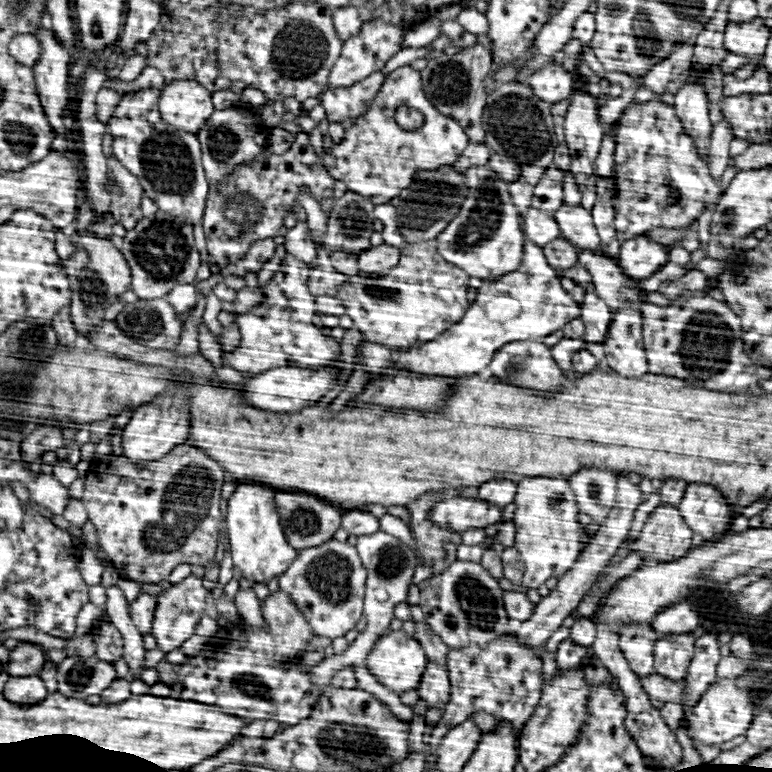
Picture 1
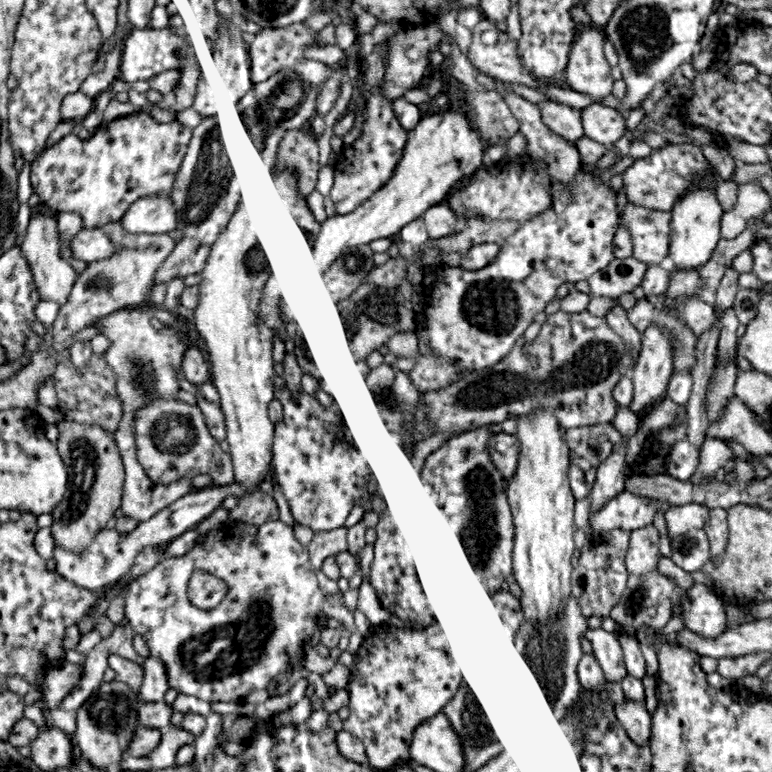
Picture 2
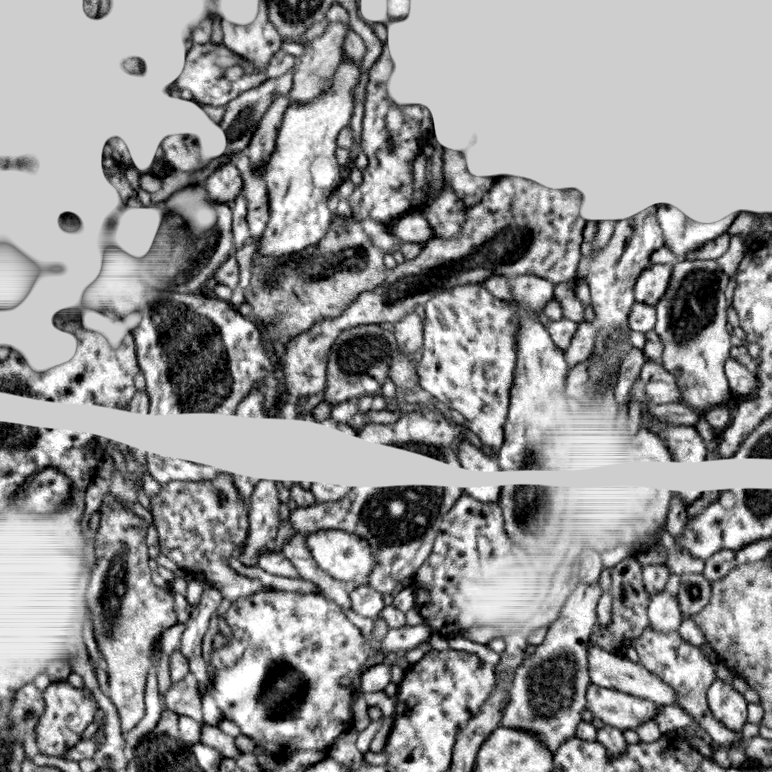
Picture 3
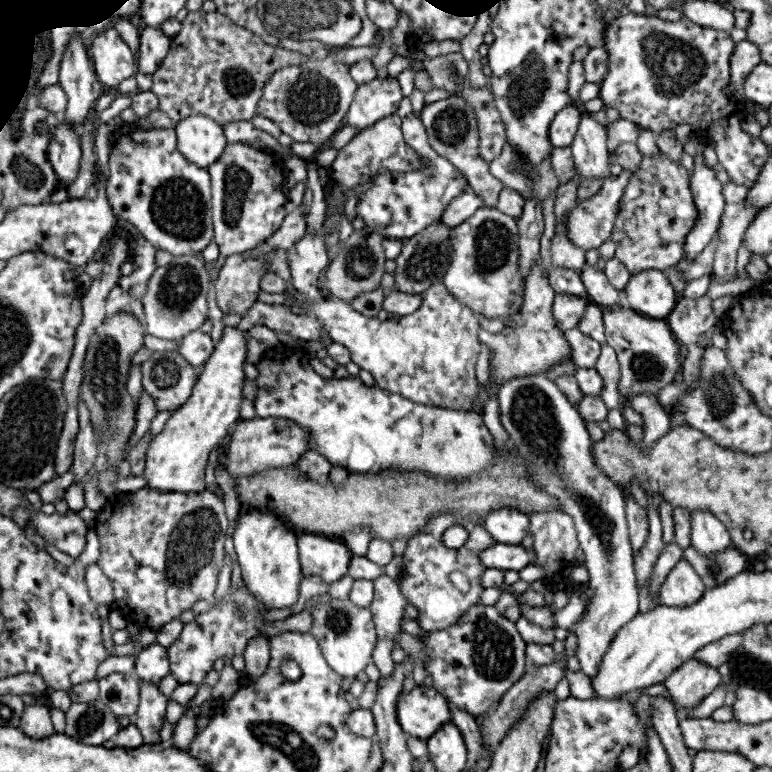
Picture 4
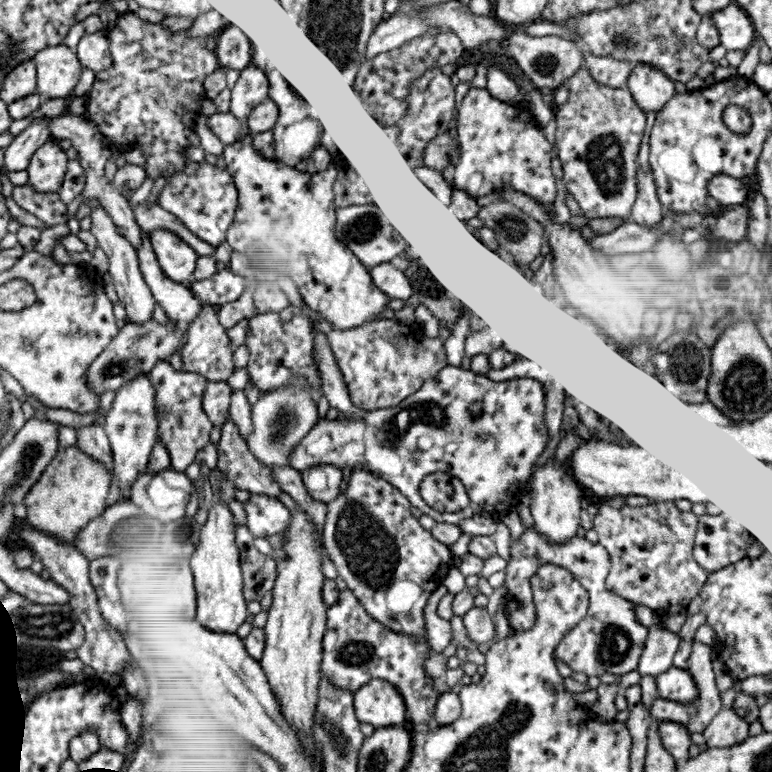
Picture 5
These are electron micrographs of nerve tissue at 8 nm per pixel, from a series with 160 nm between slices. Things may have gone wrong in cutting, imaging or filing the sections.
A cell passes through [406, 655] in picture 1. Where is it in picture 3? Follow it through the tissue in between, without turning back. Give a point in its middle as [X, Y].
[513, 765]

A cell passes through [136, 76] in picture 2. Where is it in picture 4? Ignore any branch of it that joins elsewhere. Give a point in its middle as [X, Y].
[113, 61]

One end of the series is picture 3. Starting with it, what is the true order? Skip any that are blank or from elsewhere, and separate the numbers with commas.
3, 2, 5, 4, 1

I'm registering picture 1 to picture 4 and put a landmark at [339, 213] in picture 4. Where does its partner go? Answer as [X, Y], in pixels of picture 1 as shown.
[330, 168]

